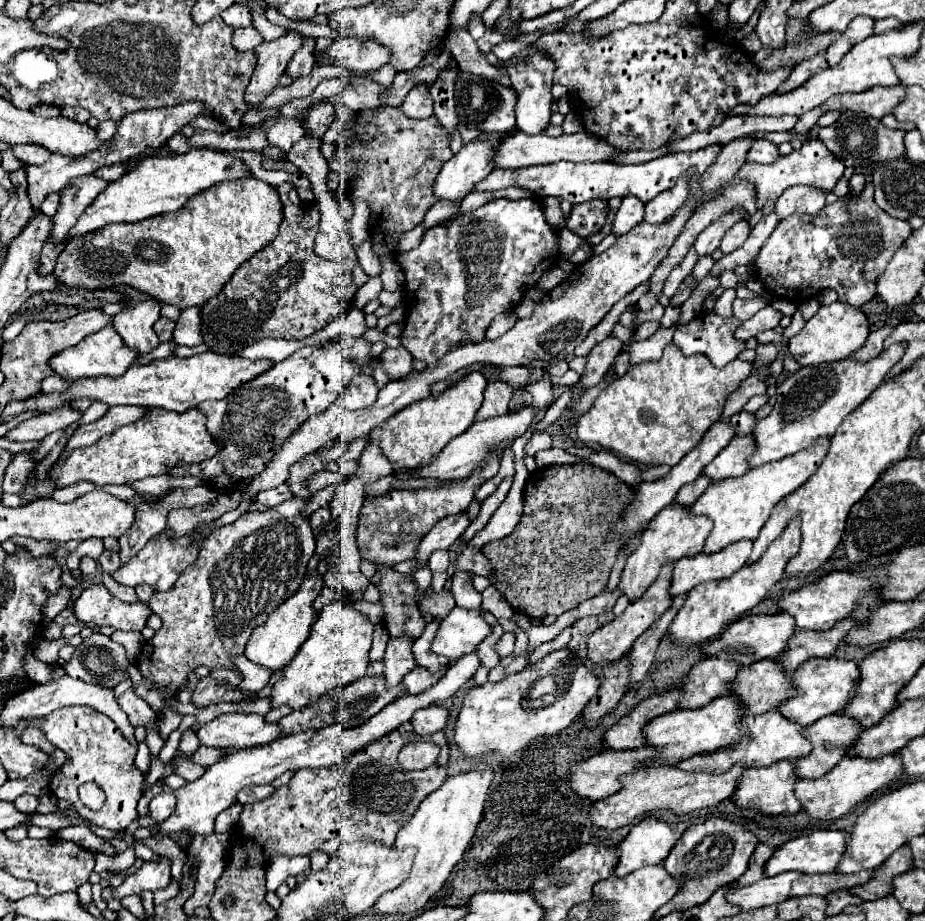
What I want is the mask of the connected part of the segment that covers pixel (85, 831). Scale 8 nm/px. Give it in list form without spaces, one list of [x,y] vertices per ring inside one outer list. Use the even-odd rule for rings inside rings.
[[[67,826],[67,828],[61,828],[55,832],[57,838],[63,838],[63,840],[71,840],[75,844],[79,844],[81,848],[89,850],[89,852],[103,852],[103,854],[115,854],[115,848],[111,846],[111,842],[107,842],[105,838],[99,838],[95,836],[89,828],[85,826]]]

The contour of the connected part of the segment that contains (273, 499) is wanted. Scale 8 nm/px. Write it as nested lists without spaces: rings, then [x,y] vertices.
[[[281,484],[281,486],[277,486],[277,488],[271,488],[271,490],[263,490],[263,492],[259,492],[259,494],[255,496],[255,500],[257,500],[259,504],[267,506],[267,508],[273,508],[273,506],[277,506],[277,504],[289,500],[291,496],[293,496],[293,494],[291,494],[291,490],[287,488],[287,484]]]

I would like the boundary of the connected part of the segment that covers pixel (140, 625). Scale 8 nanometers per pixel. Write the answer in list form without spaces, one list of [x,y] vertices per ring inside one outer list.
[[[91,584],[81,592],[73,612],[83,624],[113,626],[115,630],[137,630],[145,628],[151,608],[145,602],[125,604],[109,594],[103,584]]]

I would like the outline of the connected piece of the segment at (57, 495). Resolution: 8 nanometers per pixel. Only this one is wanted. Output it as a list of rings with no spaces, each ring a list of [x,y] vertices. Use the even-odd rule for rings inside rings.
[[[79,482],[79,484],[73,484],[73,486],[65,486],[61,490],[55,490],[53,492],[53,500],[57,502],[71,502],[71,500],[77,500],[79,496],[91,492],[95,488],[95,484],[89,484],[89,482]]]

